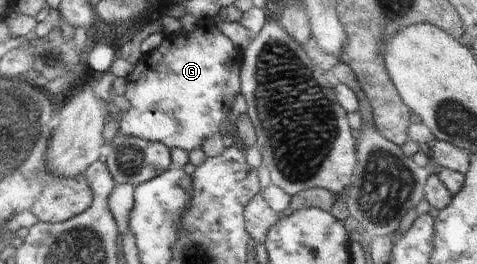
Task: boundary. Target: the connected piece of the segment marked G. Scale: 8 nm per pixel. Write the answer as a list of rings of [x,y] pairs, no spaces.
[[[216,24],[197,25],[192,32],[179,30],[175,35],[165,36],[151,54],[139,58],[137,70],[127,76],[125,95],[132,107],[118,116],[120,132],[187,152],[202,148],[209,138],[217,134],[217,122],[231,110],[233,98],[239,92],[239,66],[239,50]]]

